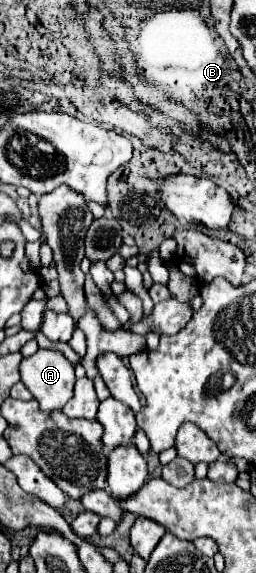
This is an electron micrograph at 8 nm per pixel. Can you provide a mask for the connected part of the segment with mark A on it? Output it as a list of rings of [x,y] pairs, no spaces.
[[[38,349],[32,357],[22,359],[20,377],[40,403],[40,411],[62,409],[74,395],[74,365],[60,351]]]

